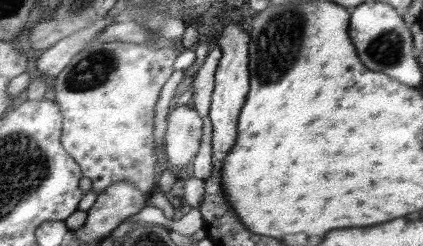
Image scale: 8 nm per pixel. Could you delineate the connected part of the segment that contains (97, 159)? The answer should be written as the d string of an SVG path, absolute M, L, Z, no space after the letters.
M112 41L90 43L76 53L70 63L55 77L55 102L63 117L60 143L81 169L82 175L92 182L96 195L110 184L132 182L145 194L154 191L154 171L157 157L154 152L154 107L160 97L162 85L175 71L174 62L178 48L156 46L148 43Z

